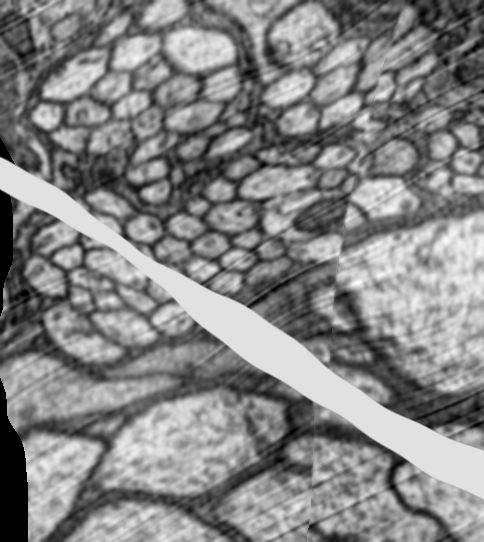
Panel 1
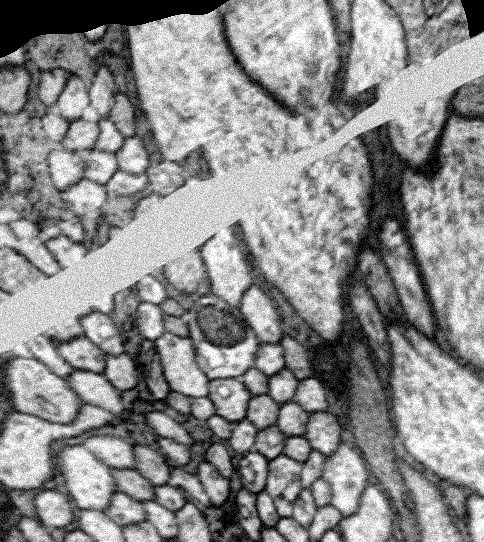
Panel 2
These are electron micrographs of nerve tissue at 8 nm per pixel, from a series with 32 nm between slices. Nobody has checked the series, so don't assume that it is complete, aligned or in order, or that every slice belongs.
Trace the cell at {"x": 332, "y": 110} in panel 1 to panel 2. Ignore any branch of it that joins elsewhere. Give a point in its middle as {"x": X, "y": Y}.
{"x": 106, "y": 334}

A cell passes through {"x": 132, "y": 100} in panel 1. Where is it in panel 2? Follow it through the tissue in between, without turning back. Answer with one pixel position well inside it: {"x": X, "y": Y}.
{"x": 163, "y": 519}

